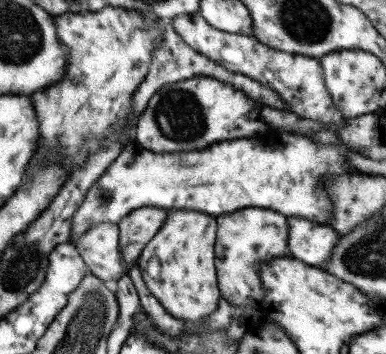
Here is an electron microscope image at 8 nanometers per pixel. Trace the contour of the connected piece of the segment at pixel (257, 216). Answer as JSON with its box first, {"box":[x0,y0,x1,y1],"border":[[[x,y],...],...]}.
{"box":[214,207,290,307],"border":[[[250,207],[218,215],[214,220],[214,266],[220,298],[235,306],[260,307],[263,291],[259,280],[259,264],[290,254],[286,218],[270,209]]]}

